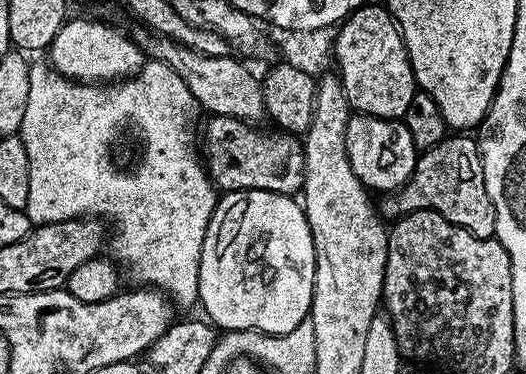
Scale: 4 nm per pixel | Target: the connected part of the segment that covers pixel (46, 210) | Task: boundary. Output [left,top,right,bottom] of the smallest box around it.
[19,61,219,307]

